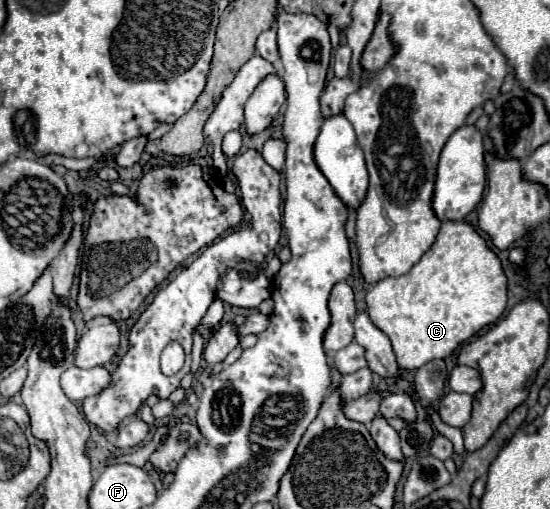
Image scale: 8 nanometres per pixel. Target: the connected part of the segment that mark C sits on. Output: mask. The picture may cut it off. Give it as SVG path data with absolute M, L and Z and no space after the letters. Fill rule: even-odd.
M445 221L433 247L421 257L411 271L399 279L387 277L371 285L367 293L367 313L375 327L379 327L393 345L401 369L419 369L427 361L449 357L461 343L471 339L477 331L495 323L507 305L507 277L501 259L489 247L487 239L467 221Z

